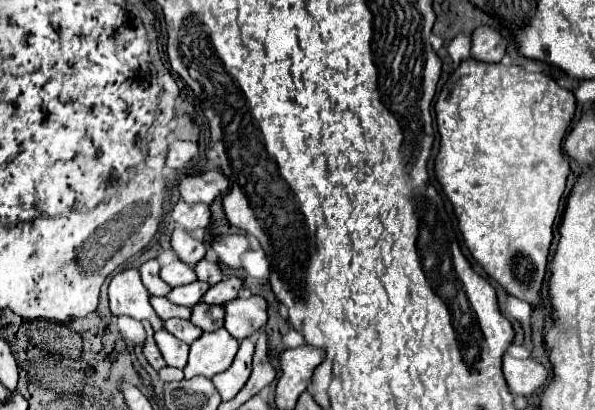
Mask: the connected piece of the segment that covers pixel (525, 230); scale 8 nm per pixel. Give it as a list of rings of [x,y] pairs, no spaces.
[[[465,59],[443,85],[435,103],[441,147],[435,161],[435,175],[453,203],[463,241],[471,257],[509,295],[541,307],[541,287],[547,271],[547,257],[553,241],[553,223],[569,175],[569,157],[563,153],[563,139],[575,115],[573,91],[557,85],[545,73],[529,73],[519,65],[483,63]]]

